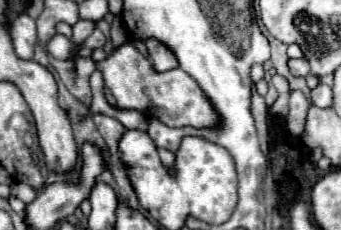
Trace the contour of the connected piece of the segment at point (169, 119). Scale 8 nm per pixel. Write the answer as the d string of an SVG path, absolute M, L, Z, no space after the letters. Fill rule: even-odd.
M120 45L112 55L108 55L108 59L98 61L96 69L102 73L104 85L116 97L120 109L136 109L144 115L156 115L170 127L192 125L196 129L202 129L212 127L218 121L210 101L186 71L176 67L158 73L154 71L152 63L144 55L140 55L140 51L132 45Z

